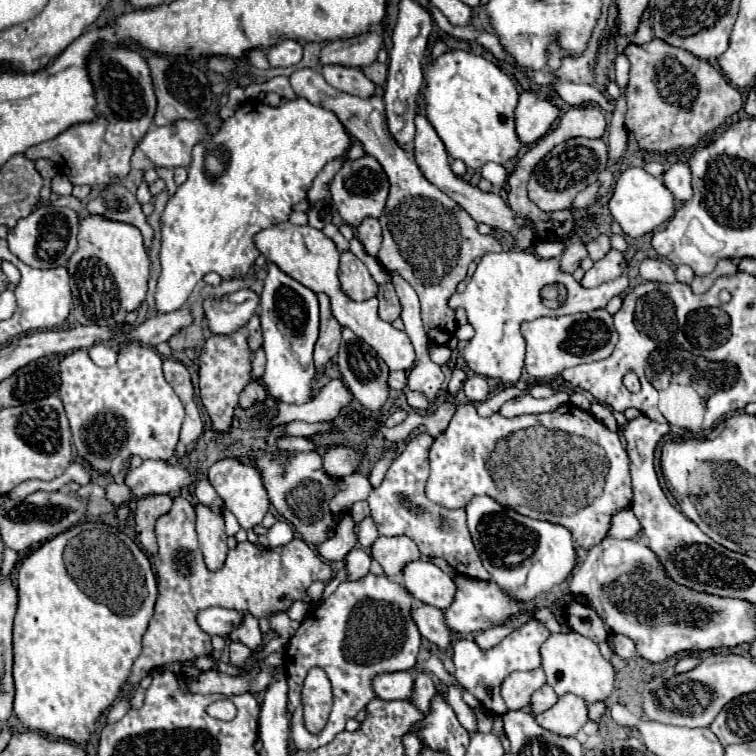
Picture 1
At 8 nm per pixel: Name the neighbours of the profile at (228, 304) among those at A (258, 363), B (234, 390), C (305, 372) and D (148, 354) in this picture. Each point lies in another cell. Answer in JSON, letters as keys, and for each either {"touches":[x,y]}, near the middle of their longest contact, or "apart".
{"A":"apart","B":{"touches":[227,334]},"C":{"touches":[258,304]},"D":"apart"}

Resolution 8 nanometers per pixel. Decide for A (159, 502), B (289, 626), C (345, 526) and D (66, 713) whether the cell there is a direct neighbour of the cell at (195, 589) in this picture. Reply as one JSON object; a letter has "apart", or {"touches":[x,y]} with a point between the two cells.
{"A":{"touches":[154,526]},"B":{"touches":[277,612]},"C":{"touches":[321,555]},"D":{"touches":[153,611]}}

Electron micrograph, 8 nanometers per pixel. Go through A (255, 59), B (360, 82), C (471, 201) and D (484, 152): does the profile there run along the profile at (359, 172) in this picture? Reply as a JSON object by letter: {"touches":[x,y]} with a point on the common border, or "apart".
{"A":"apart","B":"apart","C":"apart","D":"apart"}

